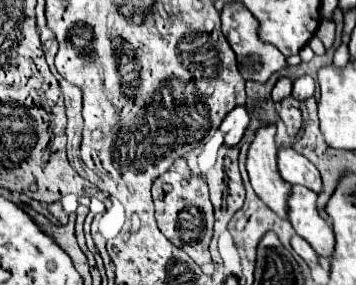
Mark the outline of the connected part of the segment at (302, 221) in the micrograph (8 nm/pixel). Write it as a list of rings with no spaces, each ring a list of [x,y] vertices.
[[[292,186],[288,200],[288,220],[292,222],[296,234],[302,236],[318,252],[318,256],[332,260],[336,238],[332,234],[332,224],[318,214],[316,198],[316,192],[304,186]]]

